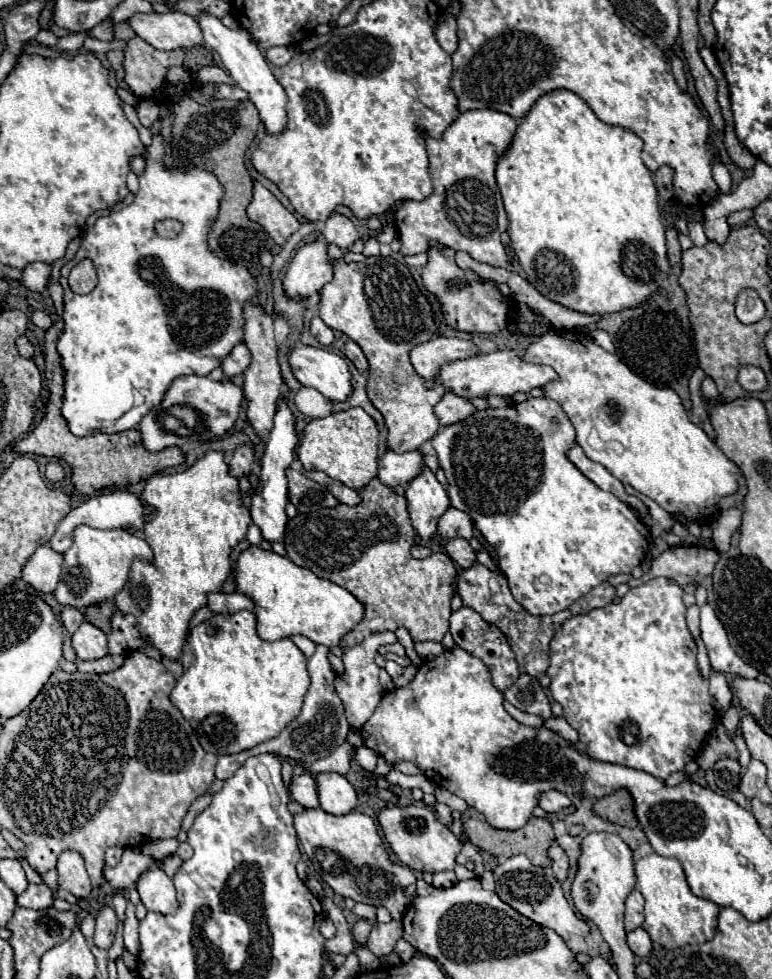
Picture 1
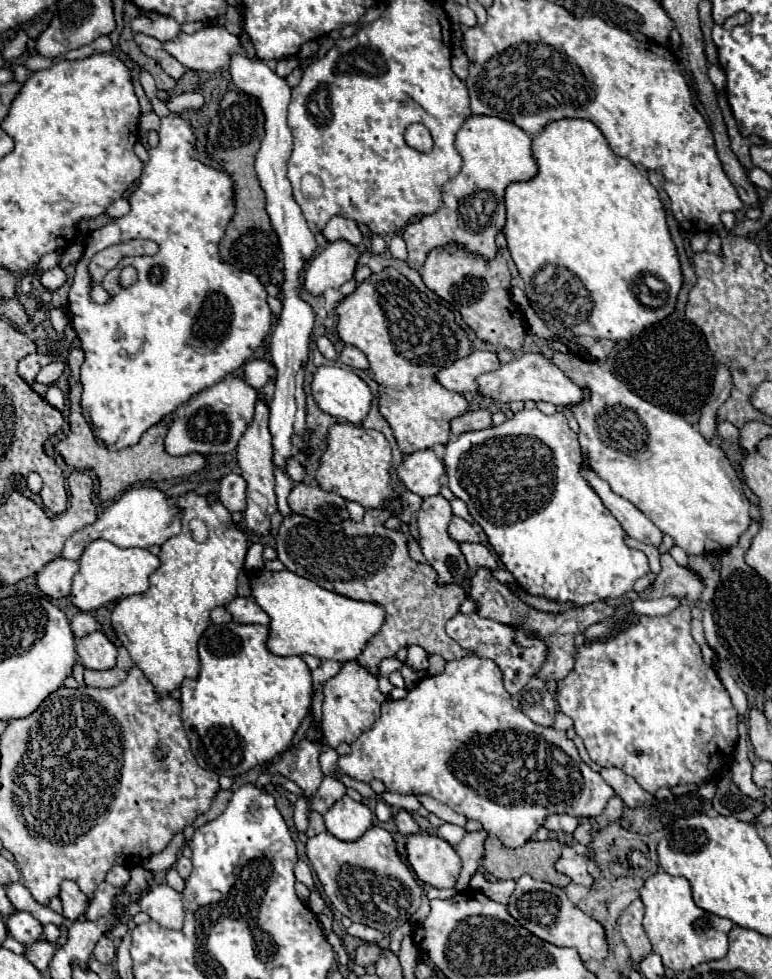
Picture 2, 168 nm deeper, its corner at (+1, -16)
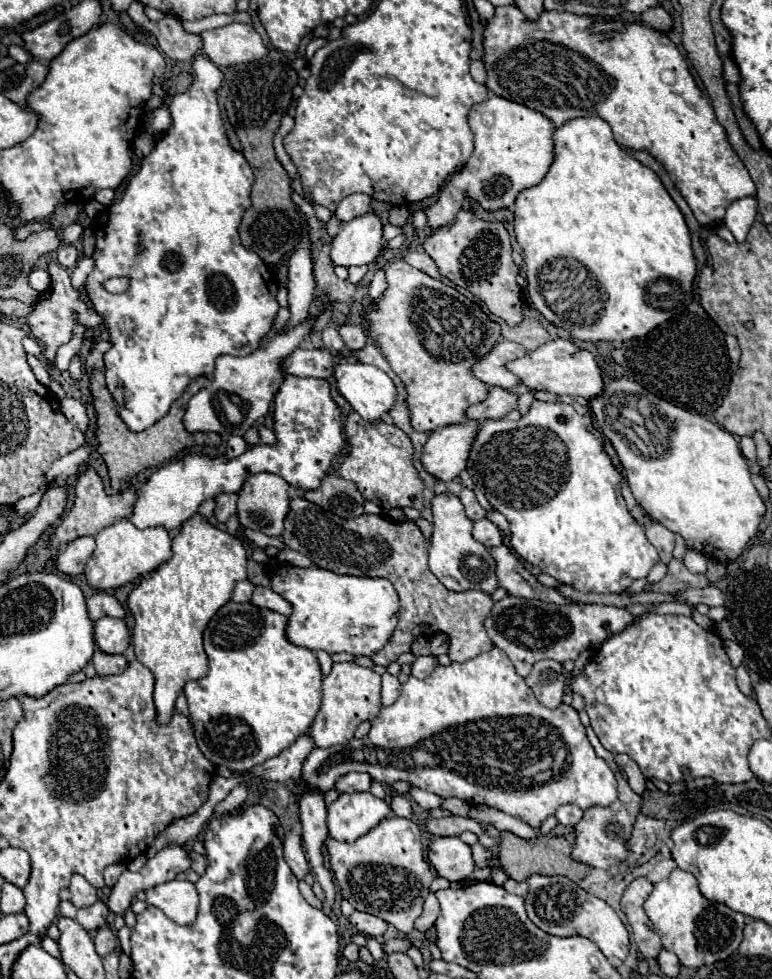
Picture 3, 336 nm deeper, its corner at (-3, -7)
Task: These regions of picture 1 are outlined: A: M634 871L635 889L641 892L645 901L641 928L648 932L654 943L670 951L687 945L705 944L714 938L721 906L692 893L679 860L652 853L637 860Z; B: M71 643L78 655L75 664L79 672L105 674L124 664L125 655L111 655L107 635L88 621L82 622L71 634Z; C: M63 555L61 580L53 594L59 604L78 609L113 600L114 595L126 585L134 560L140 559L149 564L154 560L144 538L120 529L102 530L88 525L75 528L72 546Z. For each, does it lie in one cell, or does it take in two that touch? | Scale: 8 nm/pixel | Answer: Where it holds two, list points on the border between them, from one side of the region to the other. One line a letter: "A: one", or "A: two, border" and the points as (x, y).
A: one
B: two, border (108, 652), (106, 655), (95, 659), (79, 659)
C: one

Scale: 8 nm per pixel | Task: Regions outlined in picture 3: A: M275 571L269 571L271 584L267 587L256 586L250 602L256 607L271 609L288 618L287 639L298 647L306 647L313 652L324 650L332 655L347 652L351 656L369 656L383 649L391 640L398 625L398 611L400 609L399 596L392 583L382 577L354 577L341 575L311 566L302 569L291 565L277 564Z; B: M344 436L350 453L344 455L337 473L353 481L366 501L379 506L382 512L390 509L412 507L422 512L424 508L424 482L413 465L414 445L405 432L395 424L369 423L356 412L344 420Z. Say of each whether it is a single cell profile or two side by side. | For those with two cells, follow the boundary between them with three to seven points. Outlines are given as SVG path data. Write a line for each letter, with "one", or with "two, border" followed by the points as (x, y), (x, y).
A: two, border (269, 586), (290, 604), (291, 612), (288, 618)
B: one

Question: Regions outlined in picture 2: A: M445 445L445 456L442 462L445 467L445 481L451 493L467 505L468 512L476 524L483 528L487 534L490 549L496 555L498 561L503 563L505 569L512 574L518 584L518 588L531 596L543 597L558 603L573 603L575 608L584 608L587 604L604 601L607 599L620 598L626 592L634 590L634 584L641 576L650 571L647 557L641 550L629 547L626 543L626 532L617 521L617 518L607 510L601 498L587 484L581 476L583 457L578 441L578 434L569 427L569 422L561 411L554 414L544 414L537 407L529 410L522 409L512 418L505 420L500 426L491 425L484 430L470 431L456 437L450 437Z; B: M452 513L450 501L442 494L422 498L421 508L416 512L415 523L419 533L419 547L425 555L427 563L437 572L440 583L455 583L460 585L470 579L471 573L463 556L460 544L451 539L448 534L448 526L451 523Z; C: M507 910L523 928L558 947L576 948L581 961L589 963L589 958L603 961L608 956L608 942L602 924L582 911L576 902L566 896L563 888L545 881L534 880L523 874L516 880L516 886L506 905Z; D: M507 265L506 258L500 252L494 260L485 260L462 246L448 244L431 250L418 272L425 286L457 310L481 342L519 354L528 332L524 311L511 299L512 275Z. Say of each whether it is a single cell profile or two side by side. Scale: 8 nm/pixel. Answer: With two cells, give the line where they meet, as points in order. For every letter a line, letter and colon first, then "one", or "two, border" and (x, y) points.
A: one
B: one
C: one
D: one

